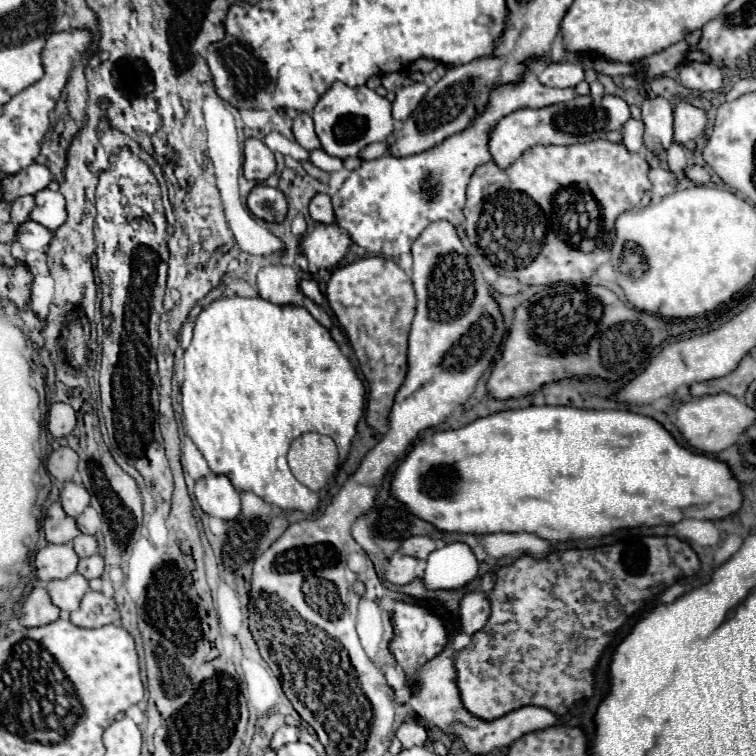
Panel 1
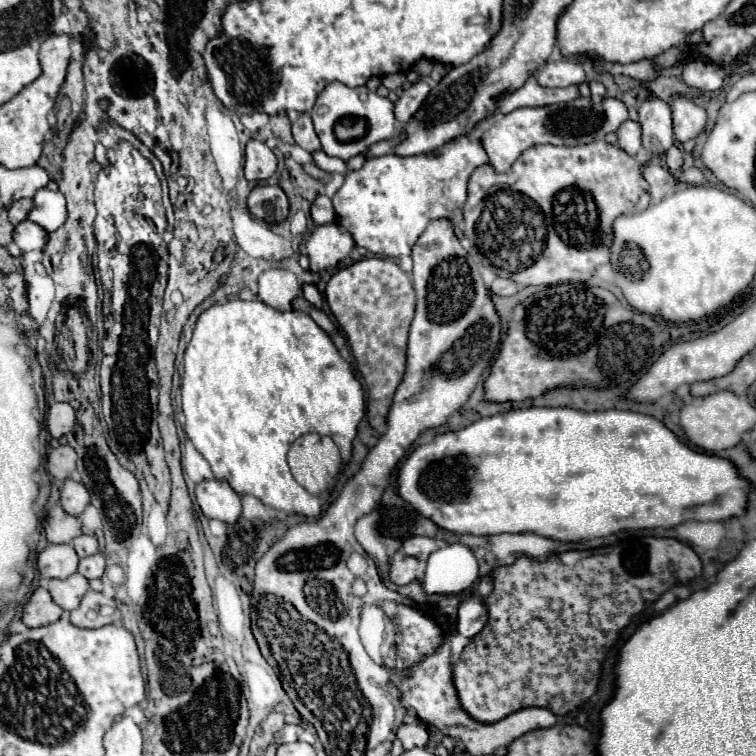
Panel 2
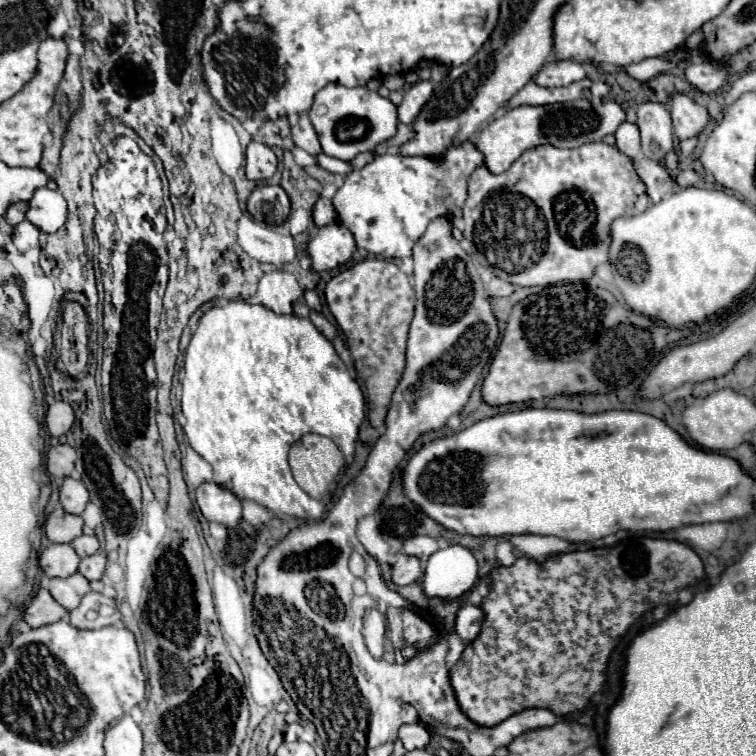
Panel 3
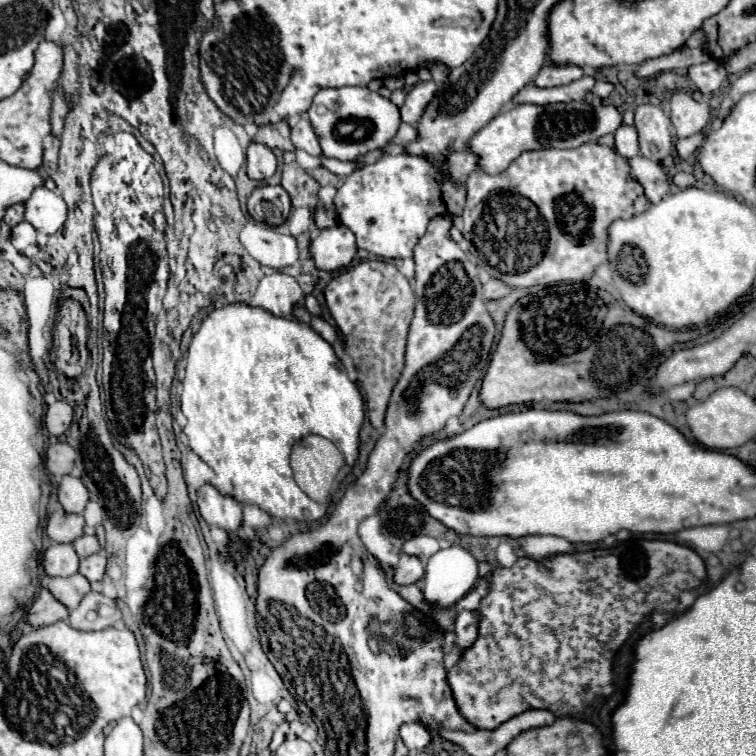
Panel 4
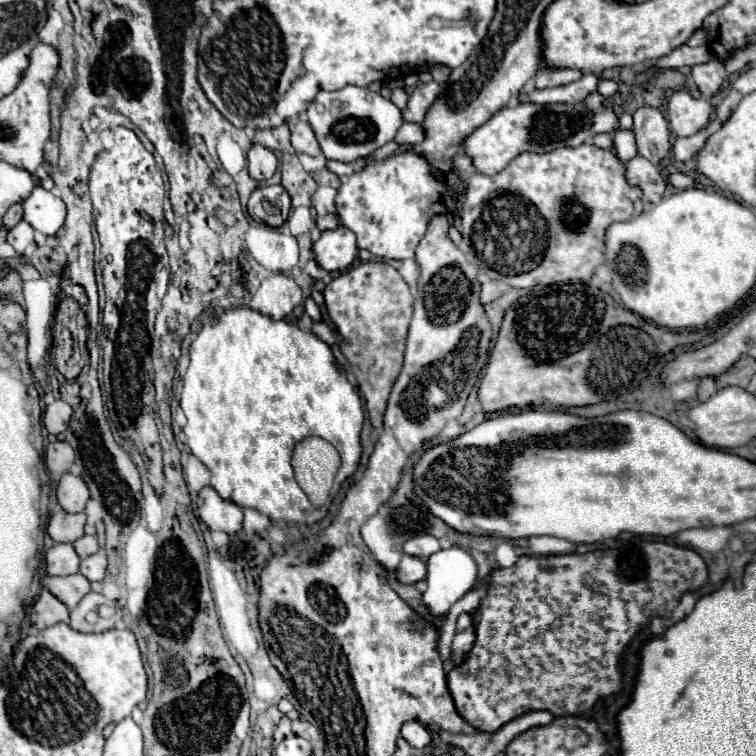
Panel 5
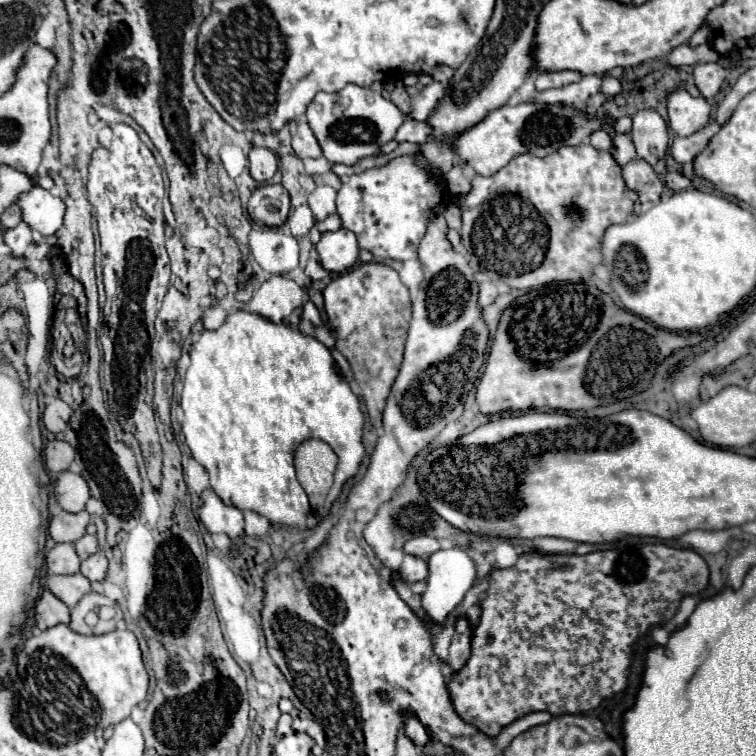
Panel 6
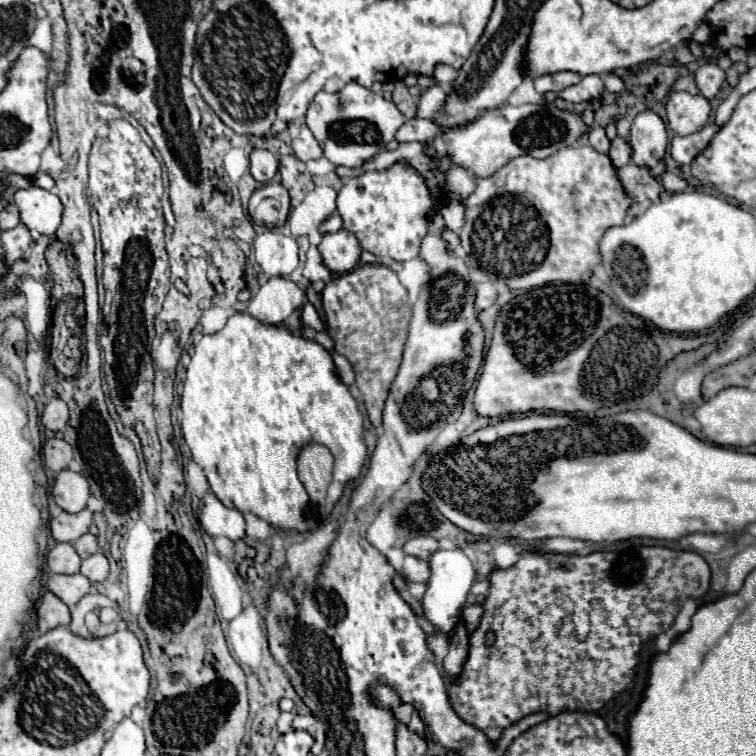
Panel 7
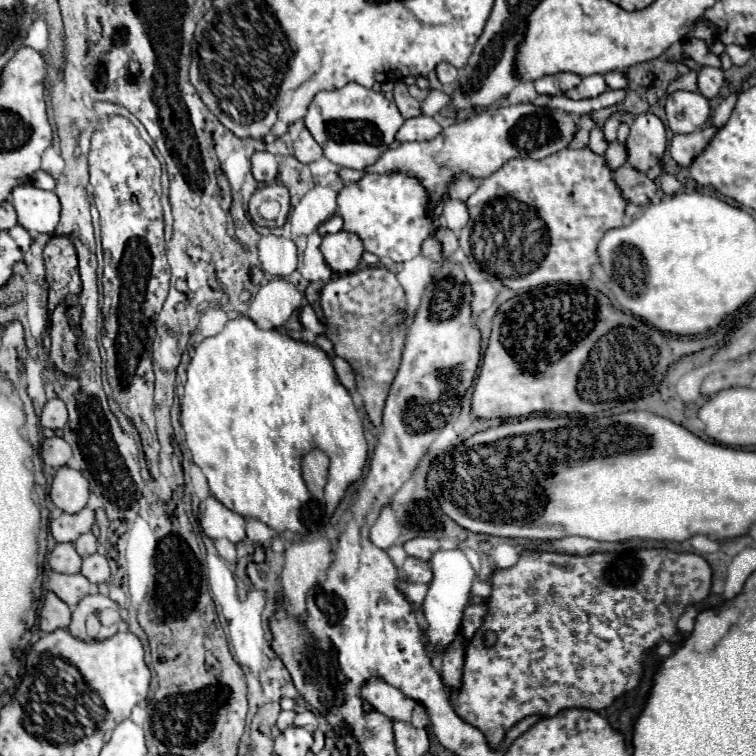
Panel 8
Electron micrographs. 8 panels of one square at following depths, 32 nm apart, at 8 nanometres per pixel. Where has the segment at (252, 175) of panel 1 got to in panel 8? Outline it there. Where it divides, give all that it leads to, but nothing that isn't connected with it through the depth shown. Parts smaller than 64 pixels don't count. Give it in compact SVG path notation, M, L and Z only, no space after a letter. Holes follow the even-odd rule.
M254 152L252 154L252 174L262 184L272 184L272 180L278 174L278 160L270 152Z

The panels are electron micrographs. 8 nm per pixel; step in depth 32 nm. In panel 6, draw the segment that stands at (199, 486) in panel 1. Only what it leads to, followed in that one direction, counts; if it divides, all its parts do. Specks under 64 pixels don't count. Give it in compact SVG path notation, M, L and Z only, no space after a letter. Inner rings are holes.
M210 488L200 494L200 504L198 504L198 516L202 524L208 528L208 532L224 532L230 538L236 538L244 532L244 518L242 510L236 506L226 506L216 492Z

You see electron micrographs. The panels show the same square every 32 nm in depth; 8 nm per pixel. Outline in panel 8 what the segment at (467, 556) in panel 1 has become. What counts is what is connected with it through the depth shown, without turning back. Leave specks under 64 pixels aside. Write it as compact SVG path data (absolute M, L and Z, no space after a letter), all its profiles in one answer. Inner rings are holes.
M438 550L432 554L430 566L432 566L432 582L428 584L422 612L424 612L426 622L428 622L426 636L428 636L430 648L434 650L436 644L448 646L454 640L454 636L460 628L460 622L462 622L462 612L468 606L470 588L472 588L472 582L476 578L476 572L462 550Z

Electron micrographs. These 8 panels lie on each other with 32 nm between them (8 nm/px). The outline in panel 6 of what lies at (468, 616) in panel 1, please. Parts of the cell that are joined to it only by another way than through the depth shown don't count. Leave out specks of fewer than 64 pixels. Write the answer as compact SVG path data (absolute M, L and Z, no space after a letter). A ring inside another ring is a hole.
M462 614L456 622L456 634L452 638L450 644L450 656L448 656L448 664L452 666L452 670L460 670L464 666L464 662L470 656L470 644L472 644L472 624L468 622L468 618Z

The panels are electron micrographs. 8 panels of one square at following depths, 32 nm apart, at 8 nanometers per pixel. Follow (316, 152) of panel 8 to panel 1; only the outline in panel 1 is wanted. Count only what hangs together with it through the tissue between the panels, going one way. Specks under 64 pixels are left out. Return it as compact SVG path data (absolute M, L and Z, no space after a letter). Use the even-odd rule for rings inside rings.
M300 112L296 118L294 118L294 126L292 126L292 132L294 132L294 138L300 146L304 146L306 150L314 150L314 148L320 148L320 140L314 132L314 122L312 122L312 116L308 112Z

